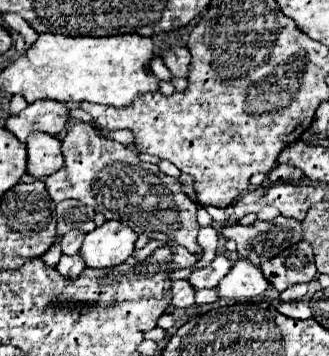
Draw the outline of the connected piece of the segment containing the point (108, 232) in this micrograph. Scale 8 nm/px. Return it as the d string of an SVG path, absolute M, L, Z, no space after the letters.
M108 220L106 224L86 234L80 256L86 268L100 270L120 266L132 256L136 236L138 234L134 230L128 230L128 226Z

